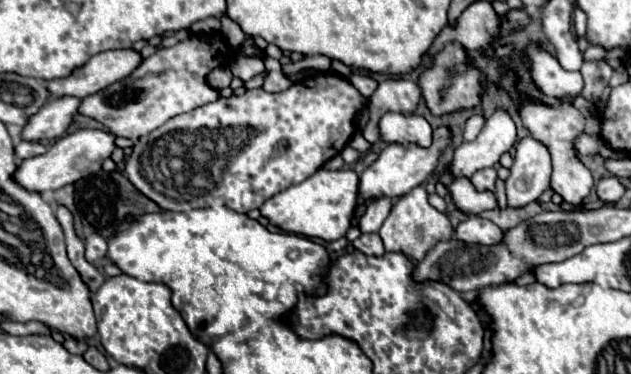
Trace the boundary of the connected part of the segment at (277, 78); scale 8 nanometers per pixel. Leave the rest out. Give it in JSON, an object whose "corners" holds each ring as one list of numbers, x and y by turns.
{"corners":[[266,59,266,79,264,79,264,85,262,89,268,91,268,93,276,93,276,91,286,91,292,83,282,75,282,67,278,61,272,61,272,59]]}

